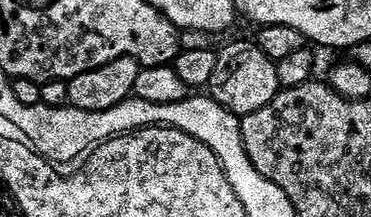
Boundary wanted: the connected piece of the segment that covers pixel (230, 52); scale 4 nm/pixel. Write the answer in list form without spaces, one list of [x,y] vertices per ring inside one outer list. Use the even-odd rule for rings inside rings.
[[[255,42],[232,43],[219,48],[214,65],[214,77],[210,77],[206,91],[211,99],[222,105],[233,115],[243,117],[270,105],[282,88],[278,81],[277,60],[266,57]]]

